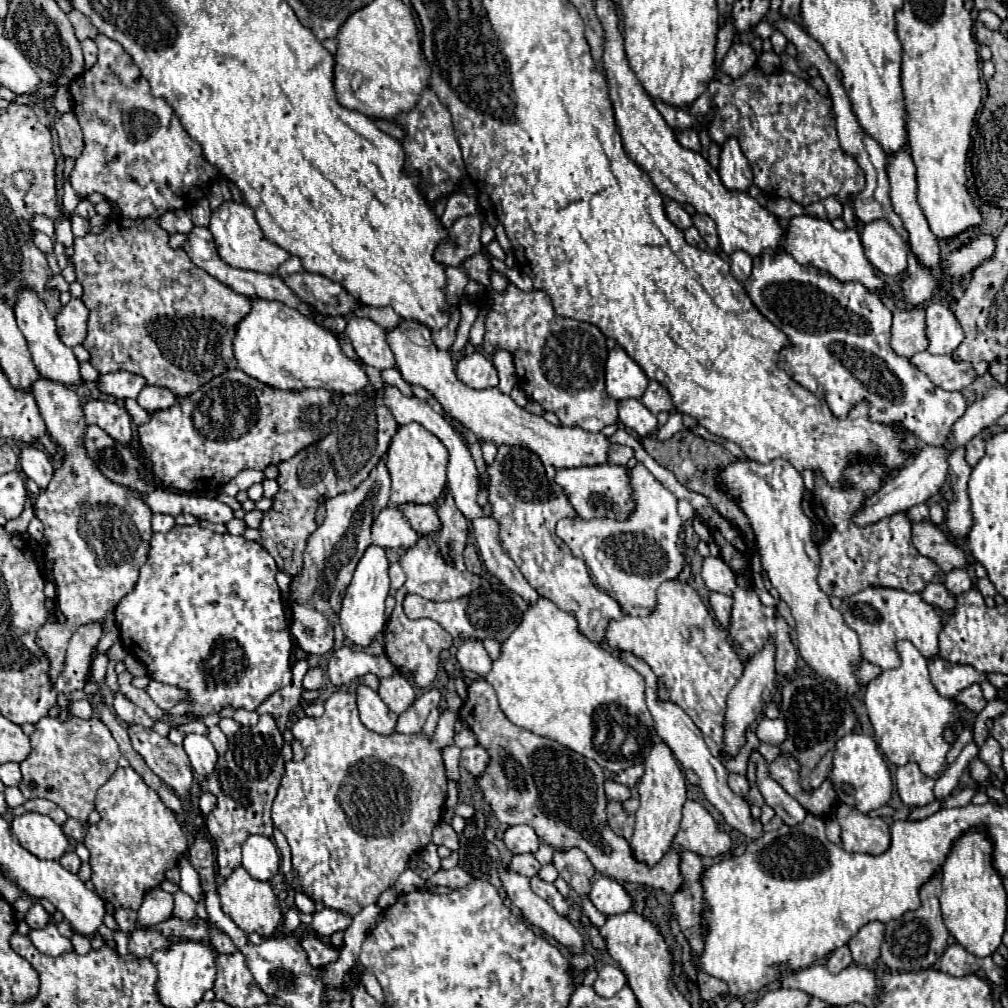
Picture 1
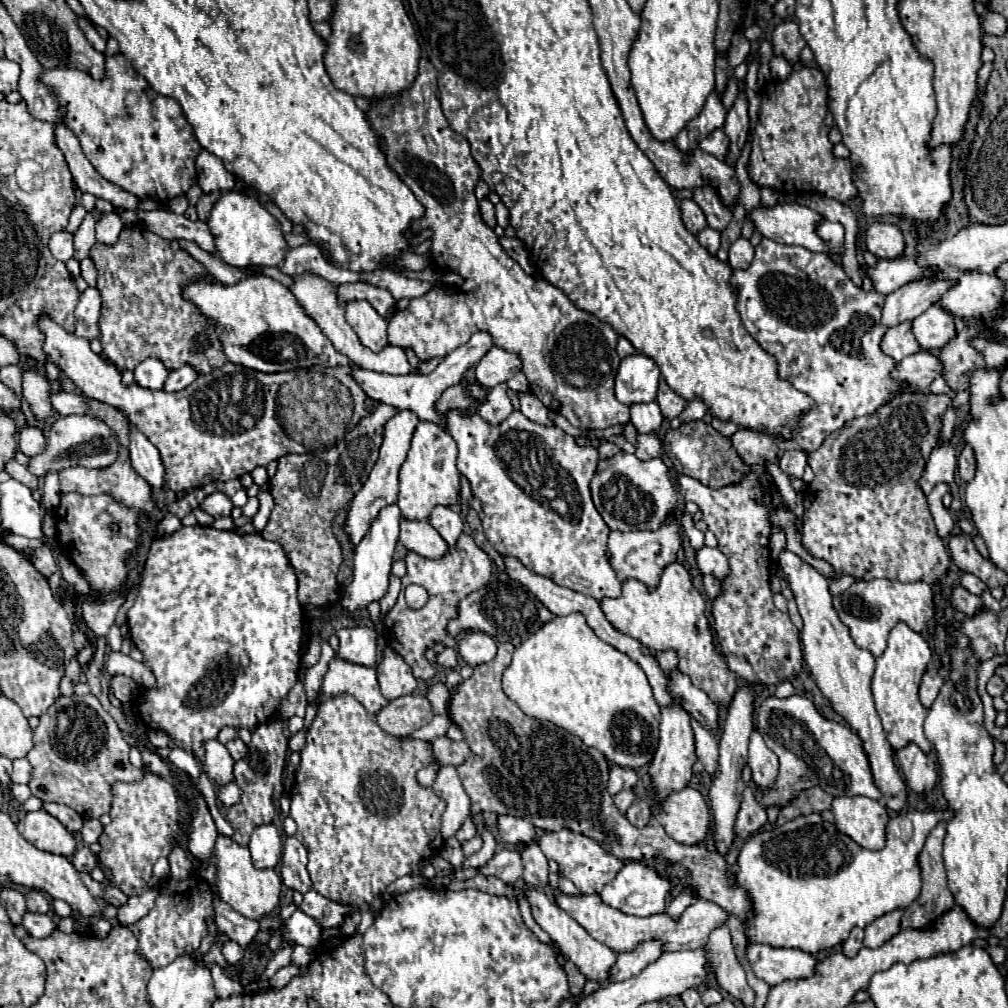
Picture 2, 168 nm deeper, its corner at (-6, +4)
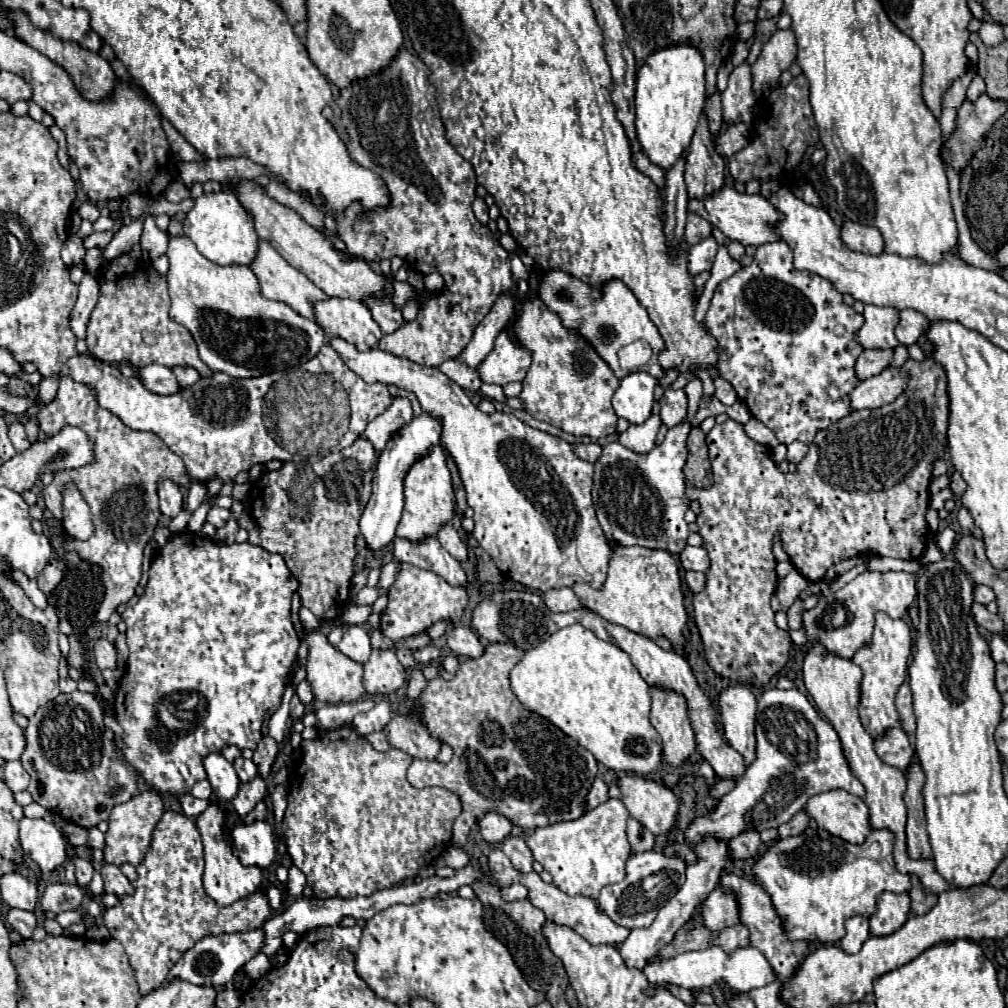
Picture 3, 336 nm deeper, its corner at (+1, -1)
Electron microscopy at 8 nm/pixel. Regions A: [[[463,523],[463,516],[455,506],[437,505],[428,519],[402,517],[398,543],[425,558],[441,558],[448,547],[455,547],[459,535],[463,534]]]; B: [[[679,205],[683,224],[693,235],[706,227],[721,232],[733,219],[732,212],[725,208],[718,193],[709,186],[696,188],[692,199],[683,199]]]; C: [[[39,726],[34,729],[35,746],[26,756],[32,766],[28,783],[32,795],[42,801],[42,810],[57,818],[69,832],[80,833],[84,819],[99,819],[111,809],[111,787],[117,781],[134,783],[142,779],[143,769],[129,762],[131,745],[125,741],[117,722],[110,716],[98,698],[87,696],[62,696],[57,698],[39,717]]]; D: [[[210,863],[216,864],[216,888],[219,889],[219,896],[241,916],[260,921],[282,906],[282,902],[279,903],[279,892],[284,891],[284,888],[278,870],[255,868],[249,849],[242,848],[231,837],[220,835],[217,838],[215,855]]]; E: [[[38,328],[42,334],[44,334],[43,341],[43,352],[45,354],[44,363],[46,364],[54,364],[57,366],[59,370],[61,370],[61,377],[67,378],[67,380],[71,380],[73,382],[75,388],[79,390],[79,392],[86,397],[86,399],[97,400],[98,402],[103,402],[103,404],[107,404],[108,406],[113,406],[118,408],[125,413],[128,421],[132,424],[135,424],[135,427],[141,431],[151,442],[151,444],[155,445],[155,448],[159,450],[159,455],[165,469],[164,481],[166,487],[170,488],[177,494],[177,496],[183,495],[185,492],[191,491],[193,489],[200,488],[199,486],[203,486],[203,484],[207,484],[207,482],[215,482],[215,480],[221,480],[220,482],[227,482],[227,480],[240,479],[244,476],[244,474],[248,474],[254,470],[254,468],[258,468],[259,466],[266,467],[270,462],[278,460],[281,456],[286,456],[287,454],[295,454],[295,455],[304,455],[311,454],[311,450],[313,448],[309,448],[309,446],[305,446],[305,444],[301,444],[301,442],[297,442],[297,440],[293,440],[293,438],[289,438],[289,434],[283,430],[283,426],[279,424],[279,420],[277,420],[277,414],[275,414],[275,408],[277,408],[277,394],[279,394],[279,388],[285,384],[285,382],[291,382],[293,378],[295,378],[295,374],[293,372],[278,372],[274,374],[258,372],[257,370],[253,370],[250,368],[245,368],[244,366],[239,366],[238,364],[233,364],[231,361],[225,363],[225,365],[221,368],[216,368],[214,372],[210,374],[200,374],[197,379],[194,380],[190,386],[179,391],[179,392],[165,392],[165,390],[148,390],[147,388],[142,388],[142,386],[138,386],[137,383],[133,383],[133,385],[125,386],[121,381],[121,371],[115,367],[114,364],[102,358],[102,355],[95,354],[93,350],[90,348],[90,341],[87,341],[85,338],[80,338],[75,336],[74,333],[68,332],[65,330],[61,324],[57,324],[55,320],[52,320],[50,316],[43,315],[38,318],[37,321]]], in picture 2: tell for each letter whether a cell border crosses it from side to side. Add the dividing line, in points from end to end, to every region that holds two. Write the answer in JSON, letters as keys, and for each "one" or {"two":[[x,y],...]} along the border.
{"A":{"two":[[428,519],[428,523],[448,546]]},"B":{"two":[[692,198],[704,214],[708,226]]},"C":{"two":[[42,803],[46,801],[65,803],[84,818]]},"D":"one","E":"one"}

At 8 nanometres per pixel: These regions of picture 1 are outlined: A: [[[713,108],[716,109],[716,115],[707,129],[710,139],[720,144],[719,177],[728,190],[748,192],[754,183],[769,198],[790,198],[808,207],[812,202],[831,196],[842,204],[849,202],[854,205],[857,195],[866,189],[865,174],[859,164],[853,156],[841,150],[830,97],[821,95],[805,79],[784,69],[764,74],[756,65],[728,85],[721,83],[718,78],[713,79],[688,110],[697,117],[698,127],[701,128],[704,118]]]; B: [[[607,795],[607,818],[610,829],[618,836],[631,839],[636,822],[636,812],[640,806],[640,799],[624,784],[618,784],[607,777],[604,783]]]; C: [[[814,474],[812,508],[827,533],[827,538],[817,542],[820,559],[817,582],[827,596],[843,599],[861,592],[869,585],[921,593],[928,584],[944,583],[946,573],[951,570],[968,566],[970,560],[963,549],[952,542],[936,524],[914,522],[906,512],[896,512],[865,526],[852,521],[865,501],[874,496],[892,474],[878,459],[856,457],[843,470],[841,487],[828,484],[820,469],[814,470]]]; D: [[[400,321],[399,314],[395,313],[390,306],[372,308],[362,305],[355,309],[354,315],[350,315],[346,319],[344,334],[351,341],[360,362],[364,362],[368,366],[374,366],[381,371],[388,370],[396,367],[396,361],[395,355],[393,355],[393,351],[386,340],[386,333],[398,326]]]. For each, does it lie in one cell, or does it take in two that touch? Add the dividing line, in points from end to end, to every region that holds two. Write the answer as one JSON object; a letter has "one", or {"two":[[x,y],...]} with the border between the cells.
{"A":{"two":[[719,143],[730,135],[736,138],[752,172],[753,182]]},"B":{"two":[[634,795],[624,801],[608,801]]},"C":{"two":[[914,522],[911,526],[912,544],[921,554],[931,557],[945,573]]},"D":{"two":[[354,315],[369,317],[386,332]]}}

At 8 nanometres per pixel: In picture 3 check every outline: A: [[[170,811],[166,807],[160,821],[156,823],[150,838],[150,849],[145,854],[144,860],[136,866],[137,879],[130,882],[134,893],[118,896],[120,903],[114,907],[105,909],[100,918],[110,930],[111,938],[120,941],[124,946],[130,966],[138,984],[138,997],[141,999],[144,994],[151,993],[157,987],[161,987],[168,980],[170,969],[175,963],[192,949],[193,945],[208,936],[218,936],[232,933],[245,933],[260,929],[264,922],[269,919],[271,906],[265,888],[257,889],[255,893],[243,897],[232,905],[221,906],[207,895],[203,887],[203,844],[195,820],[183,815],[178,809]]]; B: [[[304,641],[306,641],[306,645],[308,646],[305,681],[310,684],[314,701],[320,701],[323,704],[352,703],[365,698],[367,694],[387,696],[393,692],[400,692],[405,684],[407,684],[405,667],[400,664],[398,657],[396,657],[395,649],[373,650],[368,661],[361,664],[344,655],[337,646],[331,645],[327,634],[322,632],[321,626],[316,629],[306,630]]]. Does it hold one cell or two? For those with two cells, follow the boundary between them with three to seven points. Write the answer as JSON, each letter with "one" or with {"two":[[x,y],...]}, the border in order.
{"A":"one","B":{"two":[[363,664],[362,681],[366,694]]}}

